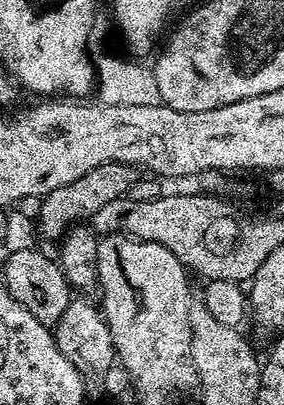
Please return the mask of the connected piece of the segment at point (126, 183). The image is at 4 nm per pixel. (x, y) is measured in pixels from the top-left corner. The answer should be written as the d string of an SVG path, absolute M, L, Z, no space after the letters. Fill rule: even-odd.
M105 163L96 165L96 169L84 173L84 177L76 177L76 181L68 185L60 185L60 189L52 189L52 193L41 196L39 203L42 204L38 207L38 217L36 215L37 234L41 238L43 235L46 239L61 240L71 227L89 220L100 209L104 209L108 201L127 198L139 177L140 171L135 164Z

